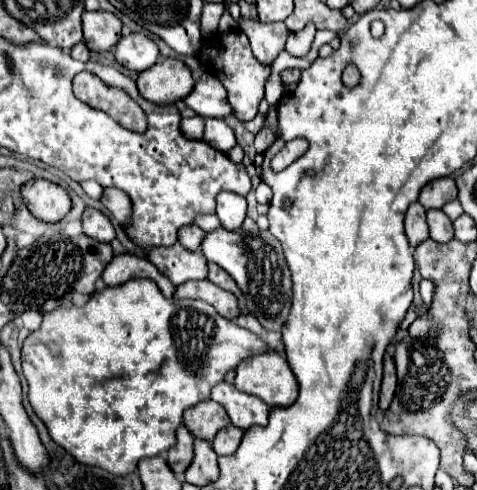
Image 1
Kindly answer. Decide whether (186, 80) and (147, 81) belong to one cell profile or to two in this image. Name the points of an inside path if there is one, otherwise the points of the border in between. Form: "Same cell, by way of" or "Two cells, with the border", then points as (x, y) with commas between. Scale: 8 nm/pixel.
Same cell, by way of (175, 87)

